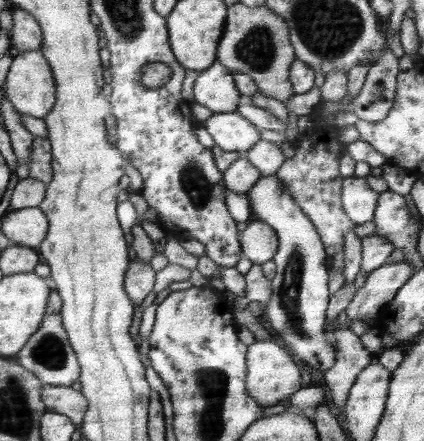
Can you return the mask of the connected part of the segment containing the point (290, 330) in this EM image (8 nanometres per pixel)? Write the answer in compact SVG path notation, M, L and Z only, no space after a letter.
M276 174L262 175L246 196L259 220L267 222L278 234L279 249L273 260L276 272L271 281L270 301L268 301L263 318L270 321L272 328L280 334L284 344L288 344L287 348L293 356L296 356L296 359L299 359L304 365L320 370L320 372L326 372L334 366L334 362L337 362L337 353L334 346L326 340L326 306L330 306L328 304L330 292L328 292L329 268L326 266L327 252L324 252L322 238L316 233L315 226L312 225L309 218L296 206L288 188L280 182Z

